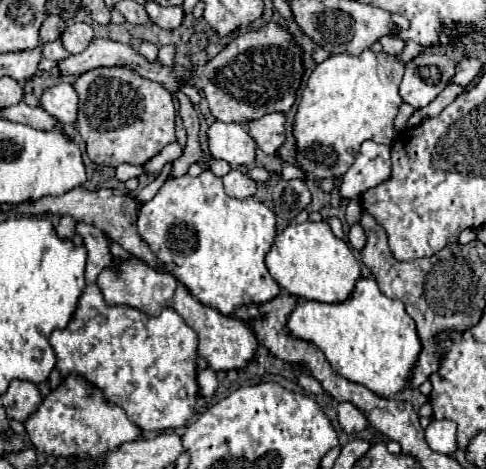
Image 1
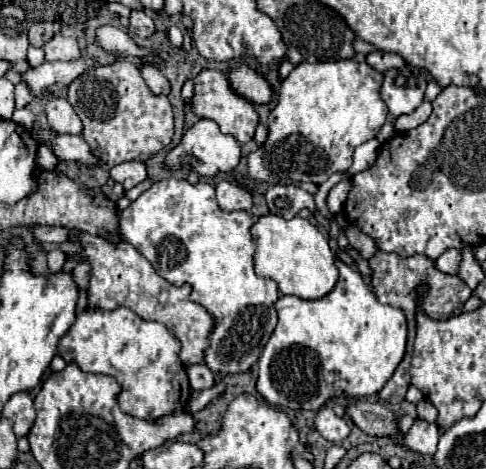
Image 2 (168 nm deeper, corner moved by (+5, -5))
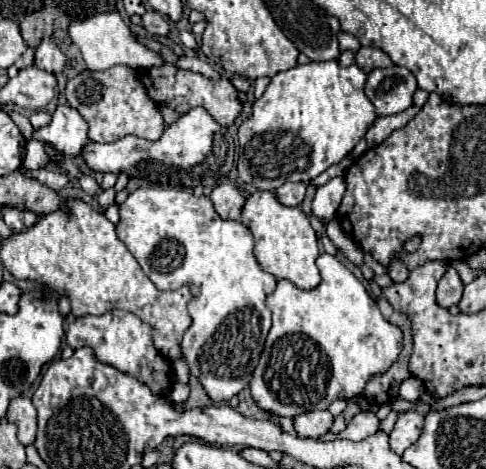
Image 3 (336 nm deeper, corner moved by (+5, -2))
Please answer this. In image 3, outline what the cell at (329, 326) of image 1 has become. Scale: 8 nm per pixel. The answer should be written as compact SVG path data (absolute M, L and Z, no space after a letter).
M322 253L316 259L316 265L322 275L322 283L316 289L302 291L294 283L280 279L274 293L266 299L266 305L272 311L272 329L268 333L258 367L254 369L250 389L252 399L262 409L272 411L280 417L294 419L296 415L314 409L328 409L328 405L336 399L362 395L366 383L374 375L386 371L386 367L390 367L390 363L398 359L402 349L402 329L384 319L366 287L342 261L338 261L334 255Z

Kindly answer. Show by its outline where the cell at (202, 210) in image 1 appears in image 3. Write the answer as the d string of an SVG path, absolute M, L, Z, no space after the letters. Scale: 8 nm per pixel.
M144 185L132 191L120 205L116 233L158 289L178 289L182 285L190 287L192 299L188 305L192 325L182 339L182 357L186 357L190 373L198 377L210 399L228 401L238 395L250 383L258 357L264 349L266 335L272 325L270 309L264 301L276 287L274 275L262 271L254 259L254 237L250 229L240 221L222 219L206 195L198 197L188 187Z

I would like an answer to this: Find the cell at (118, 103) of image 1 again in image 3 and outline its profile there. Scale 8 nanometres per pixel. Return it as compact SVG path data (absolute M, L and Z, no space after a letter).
M114 65L106 71L82 71L72 77L66 85L68 105L78 109L80 115L90 125L88 137L96 143L112 143L126 135L136 135L140 139L160 139L164 131L164 117L160 107L146 95L146 87L138 79L132 67Z

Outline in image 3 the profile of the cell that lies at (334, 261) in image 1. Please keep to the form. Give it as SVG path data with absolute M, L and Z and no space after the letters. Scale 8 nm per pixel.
M256 191L246 199L240 221L254 235L254 253L262 271L272 273L276 279L288 279L304 291L318 287L318 283L322 281L316 267L320 245L316 231L312 229L308 217L302 213L300 207L284 207L276 201L272 191Z

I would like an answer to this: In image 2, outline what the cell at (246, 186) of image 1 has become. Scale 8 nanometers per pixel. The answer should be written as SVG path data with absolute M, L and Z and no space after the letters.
M222 180L216 186L216 200L224 212L234 212L234 210L250 212L252 208L252 196L230 180Z

